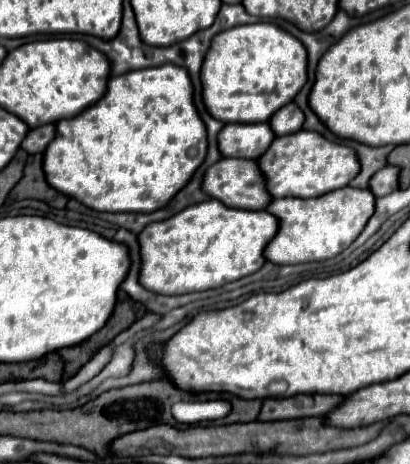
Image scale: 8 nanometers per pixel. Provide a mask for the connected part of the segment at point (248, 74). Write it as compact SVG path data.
M269 22L243 24L211 40L207 58L201 66L203 102L207 112L223 122L267 122L275 110L295 98L307 82L305 46Z

